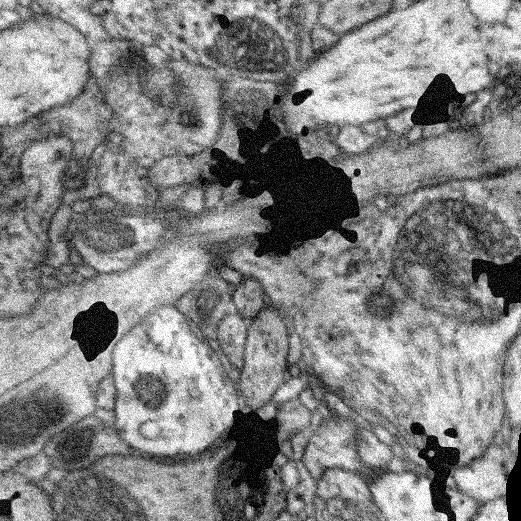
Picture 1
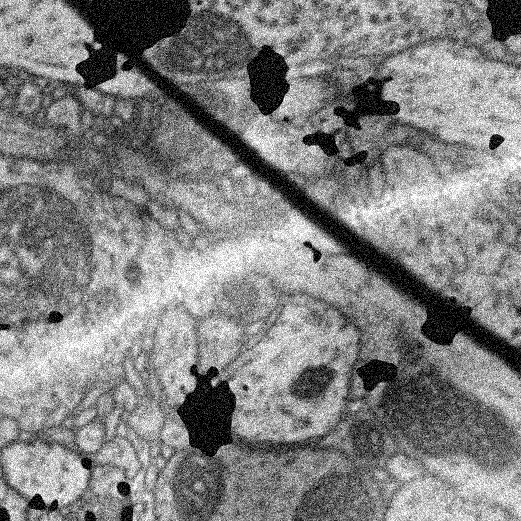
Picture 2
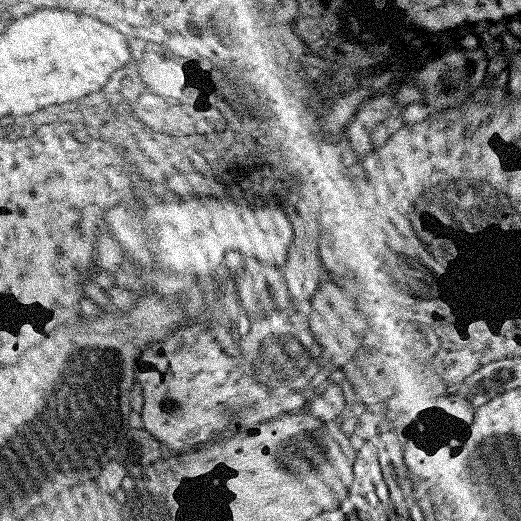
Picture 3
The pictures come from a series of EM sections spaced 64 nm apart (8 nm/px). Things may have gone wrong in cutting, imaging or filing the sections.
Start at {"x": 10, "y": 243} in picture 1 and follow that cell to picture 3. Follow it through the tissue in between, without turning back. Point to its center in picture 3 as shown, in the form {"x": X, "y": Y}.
{"x": 3, "y": 232}

